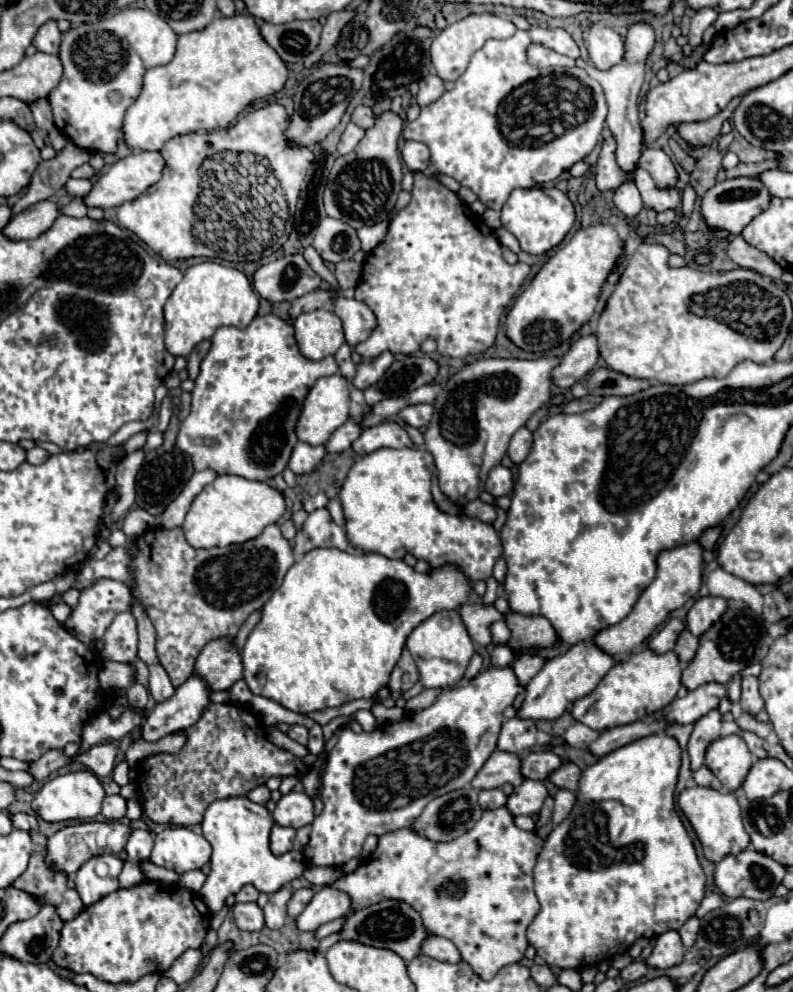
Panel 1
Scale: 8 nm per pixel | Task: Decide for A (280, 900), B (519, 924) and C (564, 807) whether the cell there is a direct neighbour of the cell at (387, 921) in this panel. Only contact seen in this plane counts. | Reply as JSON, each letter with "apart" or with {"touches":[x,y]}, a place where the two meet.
{"A":"apart","B":{"touches":[404,902]},"C":"apart"}

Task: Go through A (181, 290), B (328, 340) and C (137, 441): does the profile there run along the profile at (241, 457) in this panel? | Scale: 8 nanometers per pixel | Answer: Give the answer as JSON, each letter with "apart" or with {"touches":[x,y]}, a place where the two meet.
{"A":{"touches":[233,326]},"B":{"touches":[302,354]},"C":"apart"}

